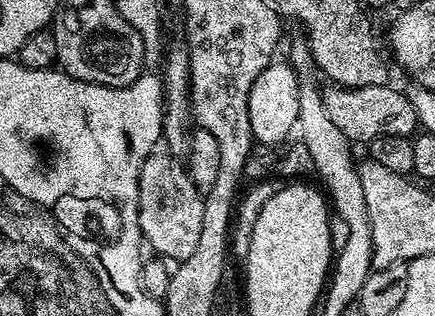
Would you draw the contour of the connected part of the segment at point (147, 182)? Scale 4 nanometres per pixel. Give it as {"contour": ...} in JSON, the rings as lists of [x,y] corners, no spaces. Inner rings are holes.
{"contour":[[[156,150],[144,160],[143,168],[139,171],[139,231],[142,239],[151,243],[151,248],[155,251],[152,253],[181,261],[189,258],[193,250],[197,250],[197,242],[201,239],[203,198],[204,193],[197,190],[186,167],[170,151]]]}

